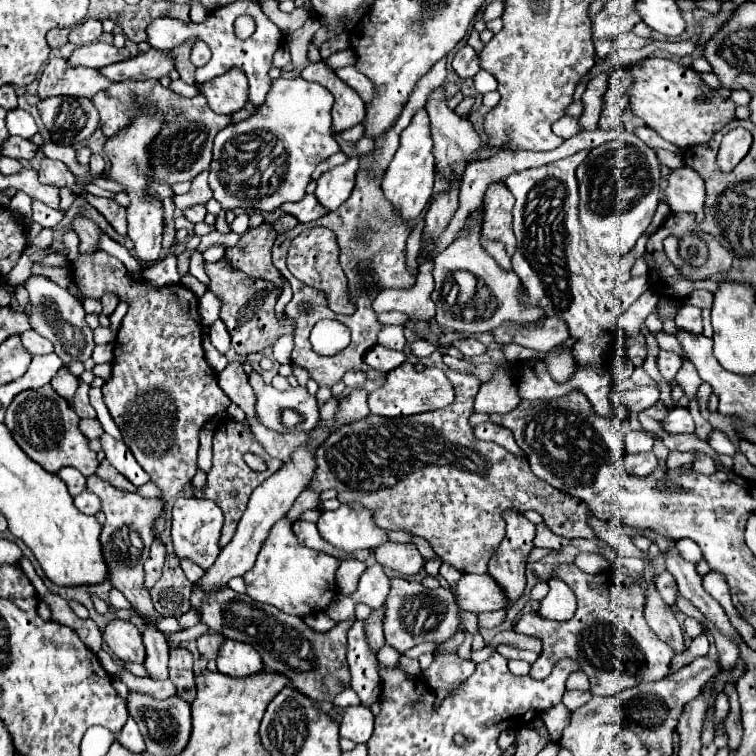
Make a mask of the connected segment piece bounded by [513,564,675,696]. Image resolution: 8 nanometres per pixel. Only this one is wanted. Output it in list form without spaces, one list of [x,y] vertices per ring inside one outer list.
[[[563,564],[557,566],[553,570],[551,576],[559,576],[577,596],[577,612],[571,620],[567,622],[557,622],[557,620],[547,620],[539,614],[525,614],[521,616],[521,620],[513,626],[517,632],[523,634],[531,634],[537,636],[543,642],[543,652],[539,654],[539,658],[533,662],[531,666],[531,676],[535,680],[543,680],[547,678],[547,674],[553,670],[553,666],[561,660],[561,658],[569,658],[573,662],[577,662],[581,666],[581,670],[589,676],[591,682],[591,692],[599,694],[599,696],[615,696],[639,682],[655,682],[661,680],[669,674],[669,662],[673,658],[673,650],[661,642],[653,630],[649,630],[645,616],[643,616],[643,608],[645,608],[645,594],[639,588],[639,584],[635,582],[621,582],[621,572],[609,568],[607,572],[601,574],[585,574],[581,572],[575,564]]]

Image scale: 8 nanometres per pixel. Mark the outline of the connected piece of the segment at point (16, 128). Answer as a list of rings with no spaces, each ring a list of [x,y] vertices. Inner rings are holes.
[[[23,108],[9,110],[5,120],[7,120],[9,134],[19,134],[23,138],[31,138],[37,132],[37,126],[35,126],[33,116],[27,110],[23,110]]]

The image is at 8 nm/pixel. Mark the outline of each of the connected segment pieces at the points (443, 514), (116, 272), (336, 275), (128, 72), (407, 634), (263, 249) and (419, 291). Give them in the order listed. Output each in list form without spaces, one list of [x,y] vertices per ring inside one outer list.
[[[451,368],[445,374],[455,386],[455,402],[443,410],[405,418],[367,416],[363,420],[349,422],[331,430],[325,442],[321,442],[315,450],[317,466],[307,488],[317,494],[335,488],[339,492],[341,504],[357,502],[373,510],[373,522],[377,522],[377,526],[383,530],[407,530],[423,536],[435,554],[443,562],[455,566],[459,572],[487,574],[489,558],[505,538],[505,522],[501,518],[505,508],[539,512],[545,524],[559,536],[593,538],[595,532],[587,526],[589,508],[585,502],[569,494],[561,494],[561,490],[553,490],[553,486],[541,482],[529,470],[527,460],[517,460],[499,444],[481,442],[473,436],[469,416],[473,412],[473,398],[479,390],[479,378],[471,372],[457,372]]]
[[[103,250],[79,254],[71,266],[73,282],[85,290],[87,298],[115,294],[127,302],[129,310],[117,332],[113,348],[113,374],[103,384],[103,400],[123,432],[139,466],[161,490],[163,512],[155,528],[155,540],[161,540],[167,522],[167,502],[173,500],[185,482],[197,472],[197,450],[201,428],[217,414],[229,408],[229,398],[217,384],[217,376],[207,366],[201,348],[203,324],[197,310],[197,296],[183,284],[153,286],[145,278],[129,276],[123,262]]]
[[[305,228],[289,248],[289,270],[295,278],[303,280],[305,284],[323,290],[329,298],[329,306],[341,314],[353,314],[353,304],[349,302],[347,294],[347,278],[339,266],[339,246],[337,238],[329,228]]]
[[[149,48],[143,54],[137,54],[133,58],[127,58],[125,62],[115,62],[111,66],[101,68],[101,72],[119,82],[119,80],[161,80],[163,76],[169,76],[169,72],[175,70],[173,56],[165,50]]]
[[[391,578],[391,592],[387,596],[387,618],[385,618],[385,644],[393,646],[401,654],[421,642],[445,642],[459,628],[459,608],[453,592],[447,588],[427,590],[421,582]]]
[[[263,222],[259,228],[249,228],[241,242],[233,248],[227,248],[227,258],[231,258],[233,268],[243,270],[253,278],[265,278],[275,282],[281,288],[279,272],[271,262],[273,248],[273,226]]]
[[[431,258],[419,260],[417,282],[409,290],[383,290],[373,302],[375,312],[407,312],[411,320],[429,320],[435,316],[435,302],[431,300],[433,292],[433,262]]]

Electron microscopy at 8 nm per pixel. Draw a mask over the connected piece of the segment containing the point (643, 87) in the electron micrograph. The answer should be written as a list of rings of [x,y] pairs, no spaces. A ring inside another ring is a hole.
[[[647,56],[631,64],[627,70],[633,76],[633,82],[629,88],[631,112],[639,116],[649,128],[659,132],[667,142],[679,148],[707,142],[713,132],[721,130],[727,122],[735,118],[733,100],[709,94],[707,84],[697,76],[693,68],[685,68],[667,58]],[[699,96],[705,96],[707,102],[697,104],[695,100]]]

